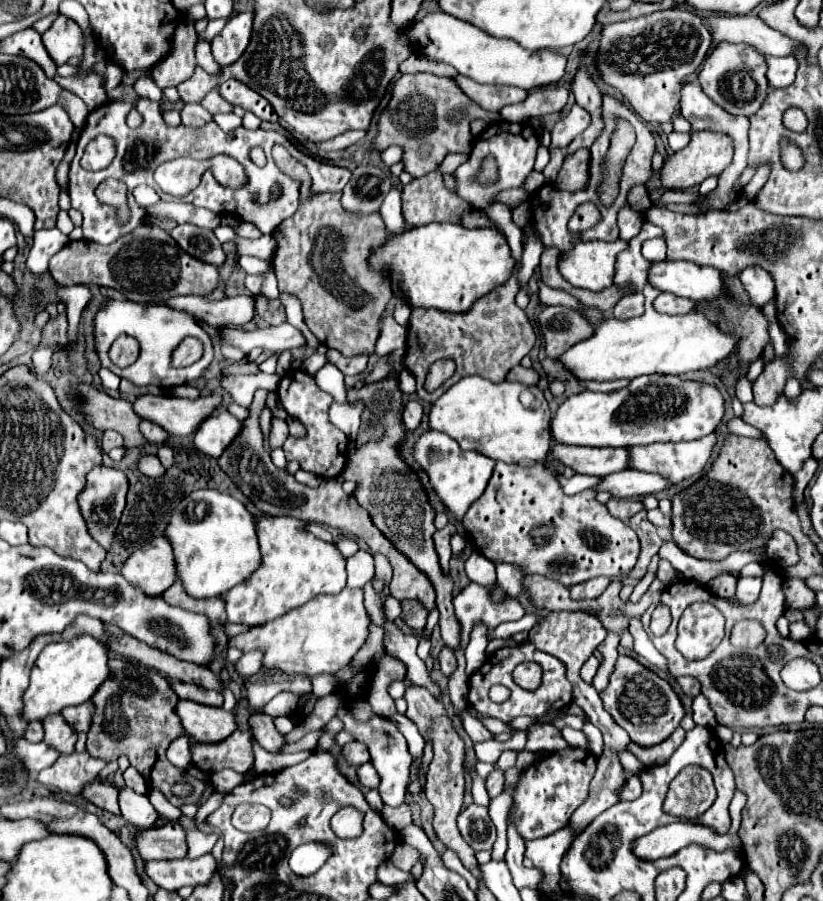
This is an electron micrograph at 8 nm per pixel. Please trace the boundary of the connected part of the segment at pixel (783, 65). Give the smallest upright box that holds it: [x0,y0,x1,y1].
[765,54,797,90]

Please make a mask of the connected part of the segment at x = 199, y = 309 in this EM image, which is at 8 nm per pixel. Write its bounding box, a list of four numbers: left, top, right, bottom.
[169,296,255,326]

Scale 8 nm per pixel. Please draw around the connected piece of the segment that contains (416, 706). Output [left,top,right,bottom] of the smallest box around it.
[405,686,479,878]

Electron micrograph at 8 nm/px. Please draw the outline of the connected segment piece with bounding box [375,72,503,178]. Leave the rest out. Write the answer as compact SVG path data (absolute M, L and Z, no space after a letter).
M427 72L405 74L395 82L393 98L381 114L375 148L385 150L393 144L403 146L405 170L415 178L421 178L437 170L447 154L471 152L473 136L469 126L473 120L493 124L501 122L503 118L499 112L487 112L481 106L477 106L469 96L465 96L465 92L457 86L457 82L453 82L453 78L441 78Z

